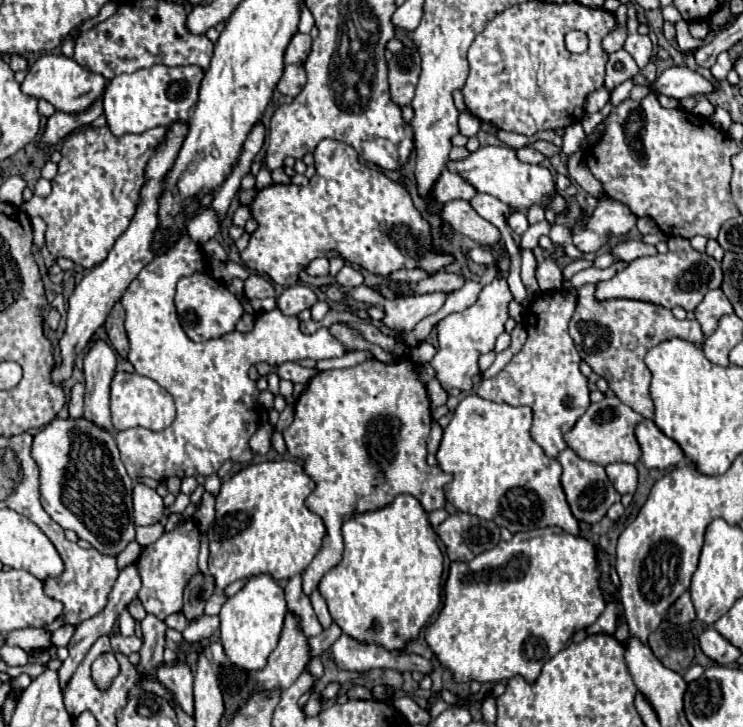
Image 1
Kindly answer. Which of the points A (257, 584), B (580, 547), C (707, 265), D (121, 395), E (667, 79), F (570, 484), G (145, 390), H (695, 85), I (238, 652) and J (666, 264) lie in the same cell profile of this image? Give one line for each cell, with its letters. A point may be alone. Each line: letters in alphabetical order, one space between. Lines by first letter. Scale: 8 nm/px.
A I
B
C J
D G
E H
F

